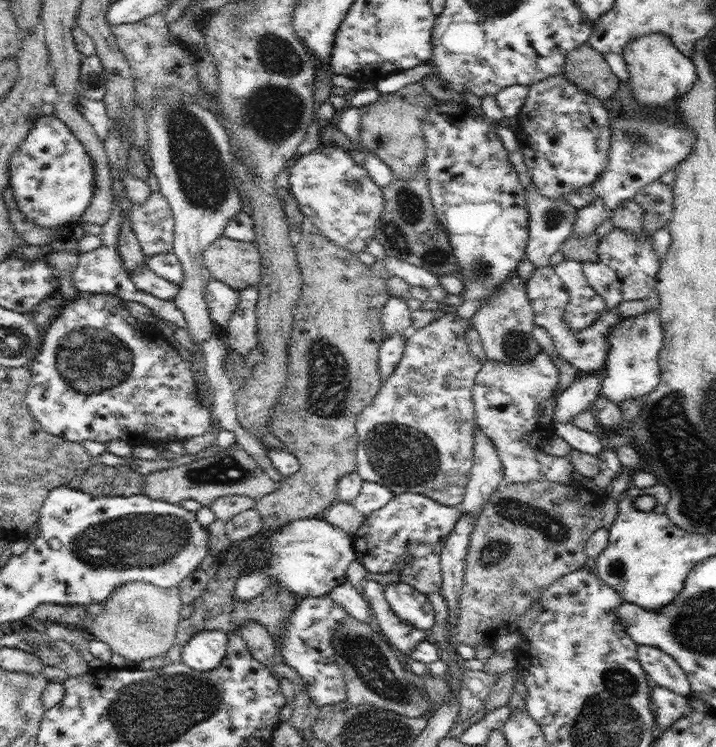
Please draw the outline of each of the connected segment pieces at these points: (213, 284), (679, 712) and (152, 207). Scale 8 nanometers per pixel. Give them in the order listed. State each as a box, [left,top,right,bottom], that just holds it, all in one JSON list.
[[204,277,240,330],[651,685,690,731],[127,191,174,257]]

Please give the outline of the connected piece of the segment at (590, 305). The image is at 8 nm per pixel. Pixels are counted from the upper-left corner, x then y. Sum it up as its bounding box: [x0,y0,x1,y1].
[554,261,606,331]

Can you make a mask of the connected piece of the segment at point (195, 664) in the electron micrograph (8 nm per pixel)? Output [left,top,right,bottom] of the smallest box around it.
[181,630,228,670]

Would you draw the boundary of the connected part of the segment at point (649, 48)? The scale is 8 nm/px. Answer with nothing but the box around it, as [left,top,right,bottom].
[621,32,697,107]

